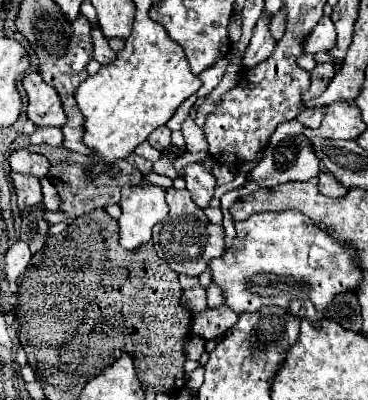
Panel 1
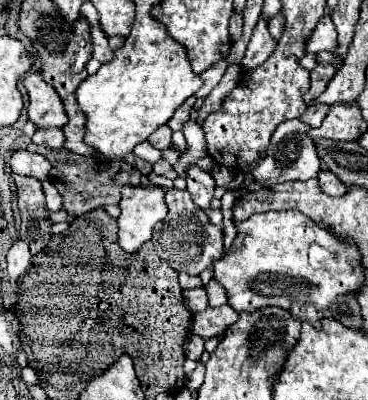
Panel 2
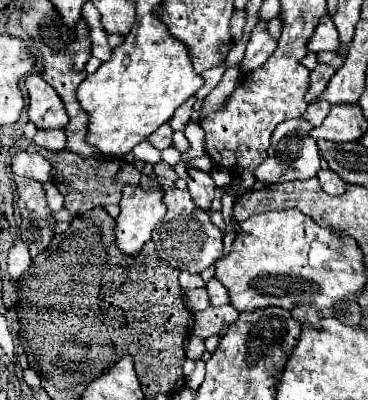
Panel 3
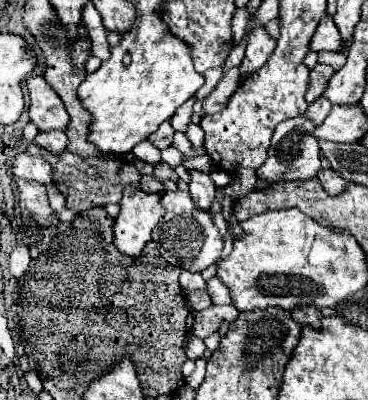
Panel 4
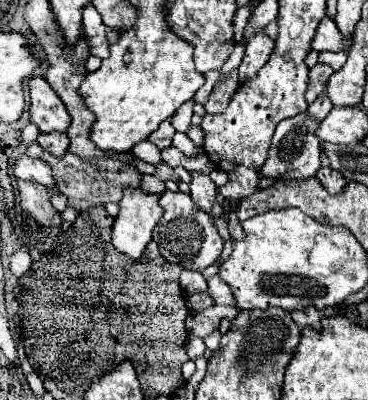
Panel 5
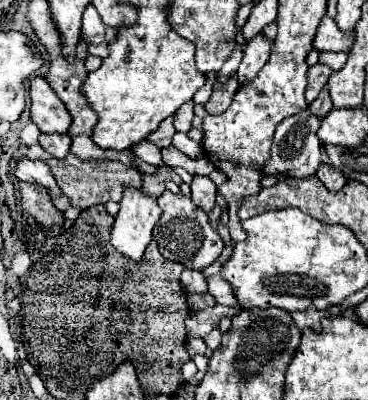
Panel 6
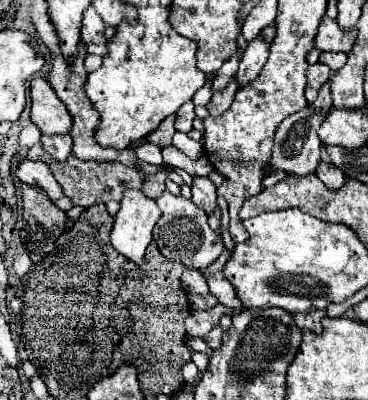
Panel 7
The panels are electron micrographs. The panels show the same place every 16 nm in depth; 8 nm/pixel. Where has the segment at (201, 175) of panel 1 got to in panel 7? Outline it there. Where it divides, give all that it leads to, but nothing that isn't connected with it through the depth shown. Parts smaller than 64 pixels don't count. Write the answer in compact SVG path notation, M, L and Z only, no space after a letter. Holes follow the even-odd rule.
M194 178L192 182L192 202L202 208L206 214L212 214L218 208L216 186L208 178Z

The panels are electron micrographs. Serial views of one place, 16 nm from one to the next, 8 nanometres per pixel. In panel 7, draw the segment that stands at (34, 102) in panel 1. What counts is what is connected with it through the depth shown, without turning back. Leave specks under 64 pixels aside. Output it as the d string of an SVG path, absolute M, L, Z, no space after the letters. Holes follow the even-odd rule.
M44 78L32 80L30 86L30 98L32 98L32 110L30 118L40 128L42 134L54 136L54 134L70 134L72 128L72 116L66 110L66 106L58 100L54 88Z

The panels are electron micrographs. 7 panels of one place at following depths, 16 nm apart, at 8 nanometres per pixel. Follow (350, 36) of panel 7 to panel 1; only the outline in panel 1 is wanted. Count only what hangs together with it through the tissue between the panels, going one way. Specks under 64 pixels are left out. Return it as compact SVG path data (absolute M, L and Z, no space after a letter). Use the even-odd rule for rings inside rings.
M324 16L312 34L304 40L304 52L316 54L320 50L332 50L336 46L336 30L330 16Z

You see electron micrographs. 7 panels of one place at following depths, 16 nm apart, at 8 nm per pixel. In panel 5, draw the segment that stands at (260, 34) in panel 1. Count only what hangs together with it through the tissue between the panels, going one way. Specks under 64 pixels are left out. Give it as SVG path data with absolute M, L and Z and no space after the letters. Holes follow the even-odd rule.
M258 30L246 44L246 56L238 68L238 78L244 84L244 80L250 80L250 76L256 76L256 72L268 62L268 56L274 48L274 40L270 40L262 30Z

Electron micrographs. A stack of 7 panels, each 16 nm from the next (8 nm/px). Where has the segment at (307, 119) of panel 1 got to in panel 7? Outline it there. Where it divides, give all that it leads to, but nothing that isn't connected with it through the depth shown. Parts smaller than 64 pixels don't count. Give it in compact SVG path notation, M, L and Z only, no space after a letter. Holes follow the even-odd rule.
M330 80L320 88L314 104L314 108L324 108L324 110L330 110L332 108L332 94L330 94Z

